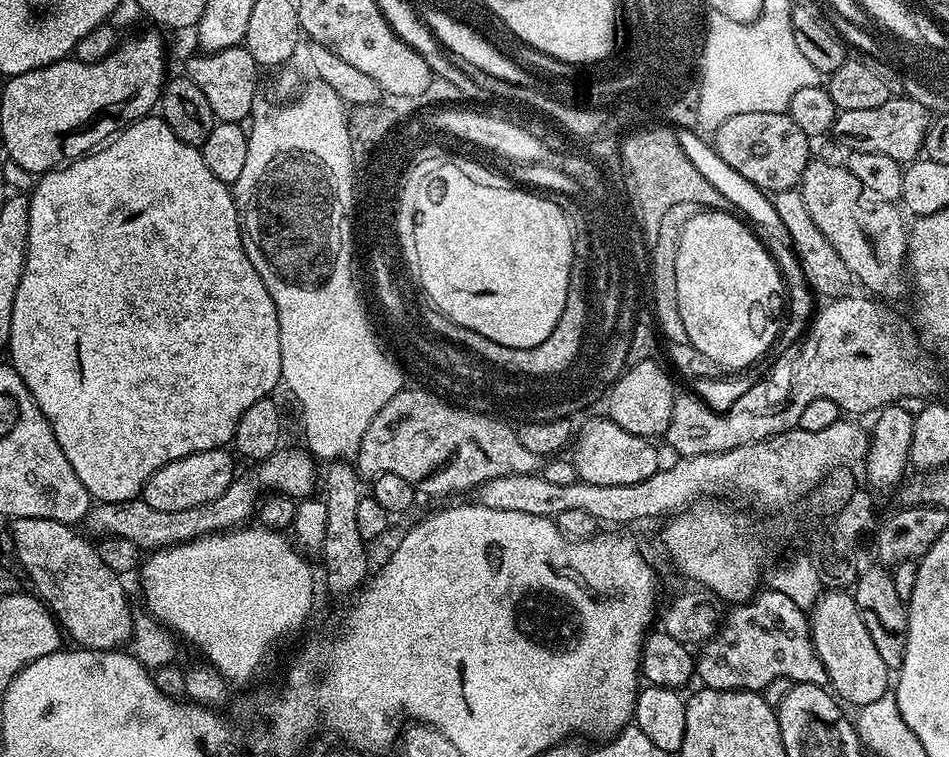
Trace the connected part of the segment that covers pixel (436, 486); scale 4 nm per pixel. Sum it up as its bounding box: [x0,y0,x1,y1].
[354,387,542,496]

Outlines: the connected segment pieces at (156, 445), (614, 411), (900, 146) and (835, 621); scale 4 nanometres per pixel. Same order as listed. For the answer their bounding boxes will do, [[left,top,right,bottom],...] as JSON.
[[7,114,282,504],[607,359,678,438],[832,95,930,162],[809,591,890,709]]

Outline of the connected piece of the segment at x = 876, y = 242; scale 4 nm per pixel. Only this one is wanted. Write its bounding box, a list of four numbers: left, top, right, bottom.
[798,158,909,300]

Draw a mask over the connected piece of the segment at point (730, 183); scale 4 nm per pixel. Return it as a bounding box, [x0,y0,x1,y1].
[678,128,792,248]

